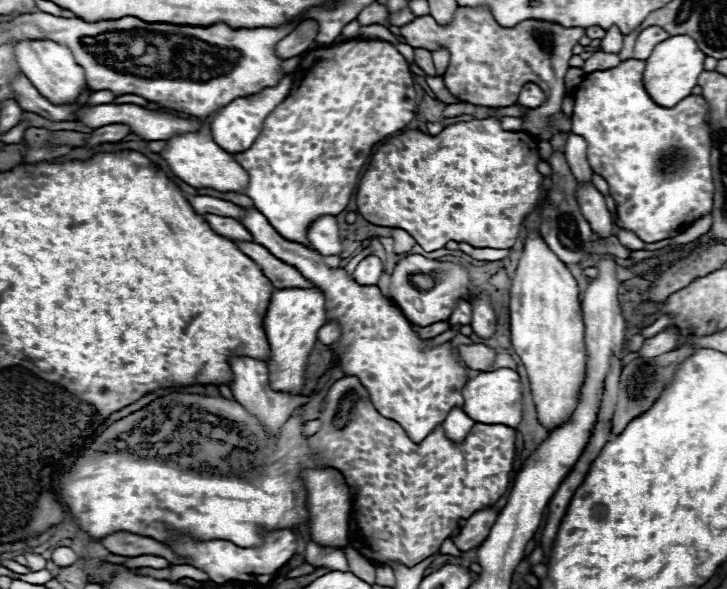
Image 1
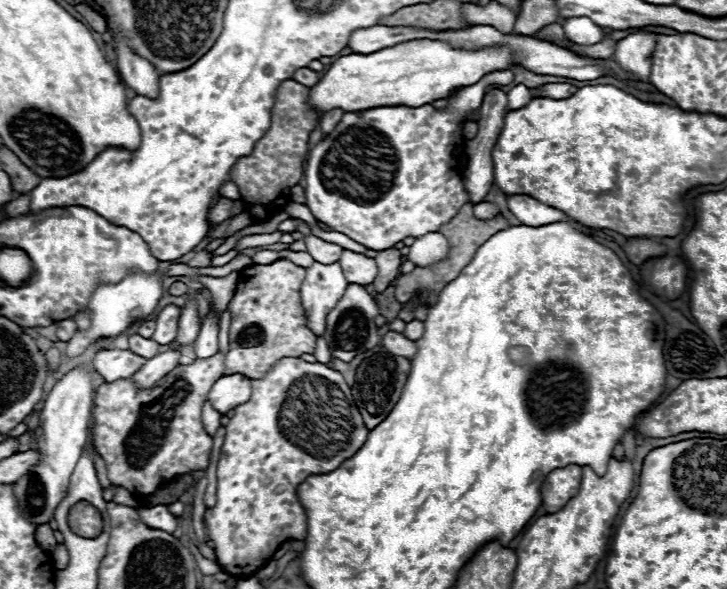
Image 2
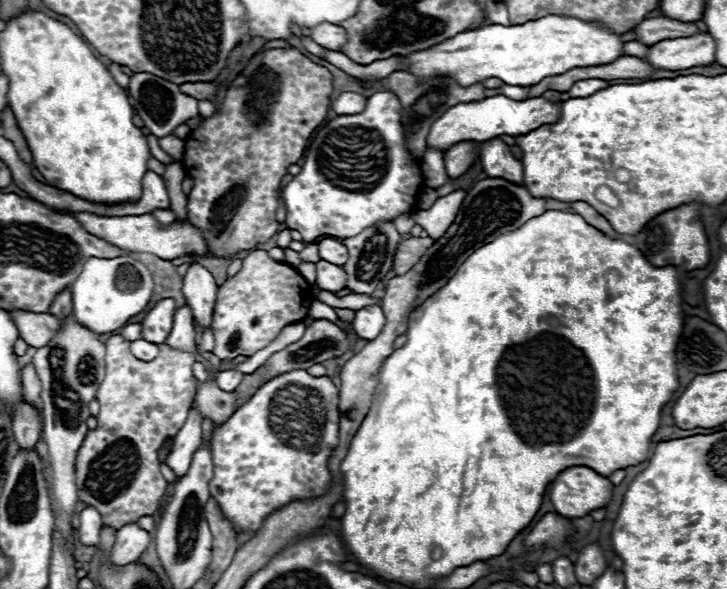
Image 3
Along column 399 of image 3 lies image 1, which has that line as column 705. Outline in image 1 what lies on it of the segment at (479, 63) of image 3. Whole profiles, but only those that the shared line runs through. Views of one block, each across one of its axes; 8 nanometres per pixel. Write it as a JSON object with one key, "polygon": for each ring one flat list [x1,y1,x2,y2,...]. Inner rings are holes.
{"polygon":[[672,36,660,42,652,50,650,58,646,60,646,70,644,70,646,92,658,106,664,106,664,108,676,106,682,98,692,94,692,88,696,86,698,76,704,72,704,58,706,54,702,54,698,50,698,44,688,36]]}

